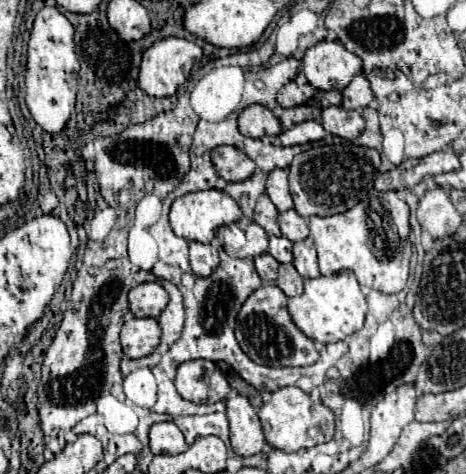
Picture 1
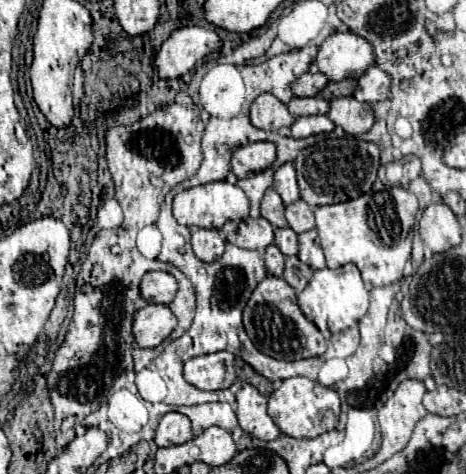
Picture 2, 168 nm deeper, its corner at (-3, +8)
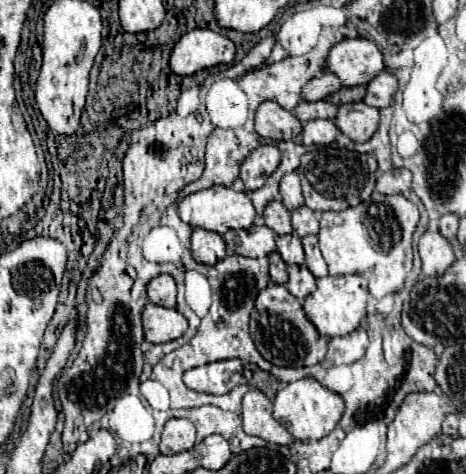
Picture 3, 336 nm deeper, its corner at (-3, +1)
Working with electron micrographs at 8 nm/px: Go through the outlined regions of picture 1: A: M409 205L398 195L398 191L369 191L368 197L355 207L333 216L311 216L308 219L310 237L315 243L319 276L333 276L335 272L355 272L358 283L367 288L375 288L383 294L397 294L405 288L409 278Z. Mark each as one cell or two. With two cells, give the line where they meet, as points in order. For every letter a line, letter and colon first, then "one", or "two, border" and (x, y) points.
A: one

